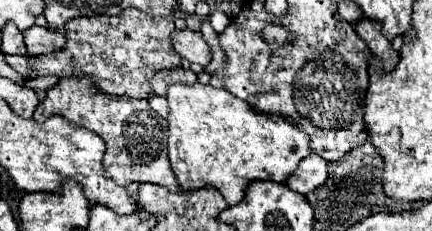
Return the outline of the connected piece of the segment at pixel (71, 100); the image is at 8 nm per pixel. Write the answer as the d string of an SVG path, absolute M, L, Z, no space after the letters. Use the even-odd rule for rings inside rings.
M61 78L53 88L47 90L47 98L37 106L33 120L45 122L53 114L89 128L105 140L107 150L103 156L103 168L119 186L151 182L169 190L179 190L167 158L167 120L161 118L147 100L105 94L93 88L89 78Z

